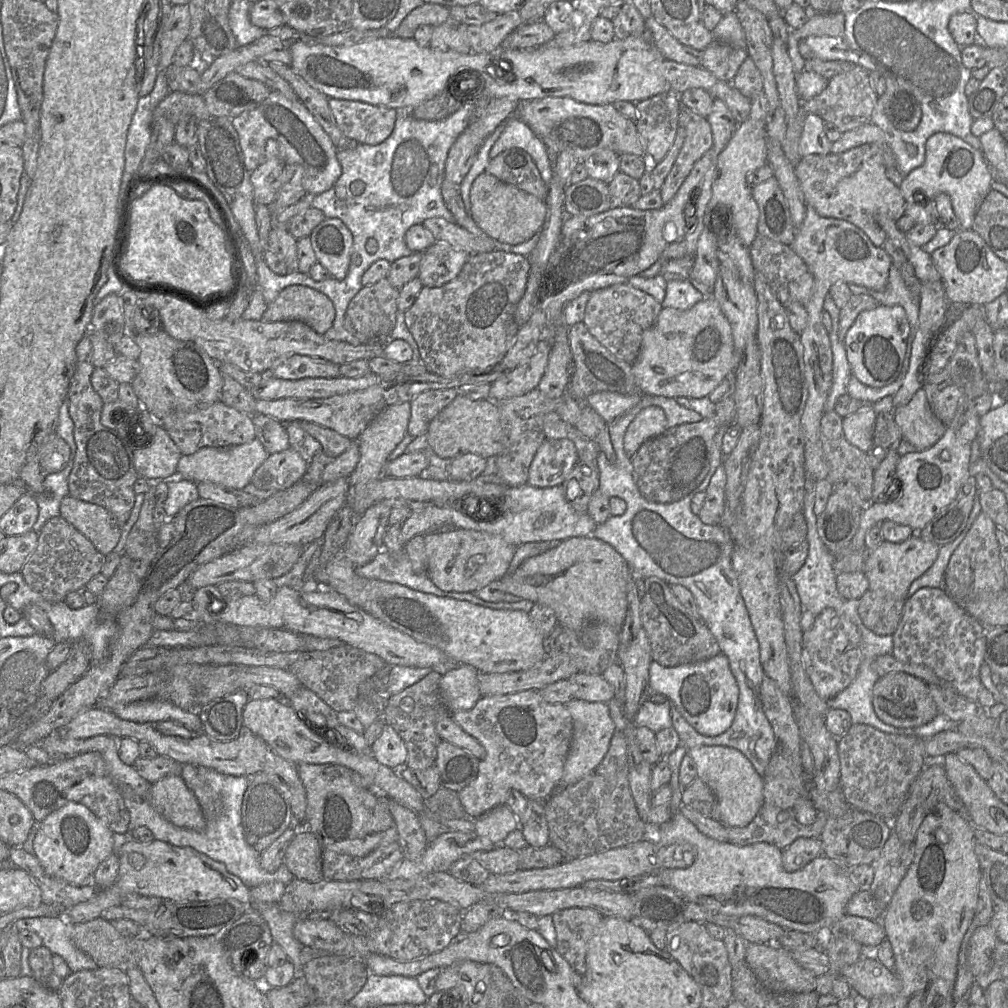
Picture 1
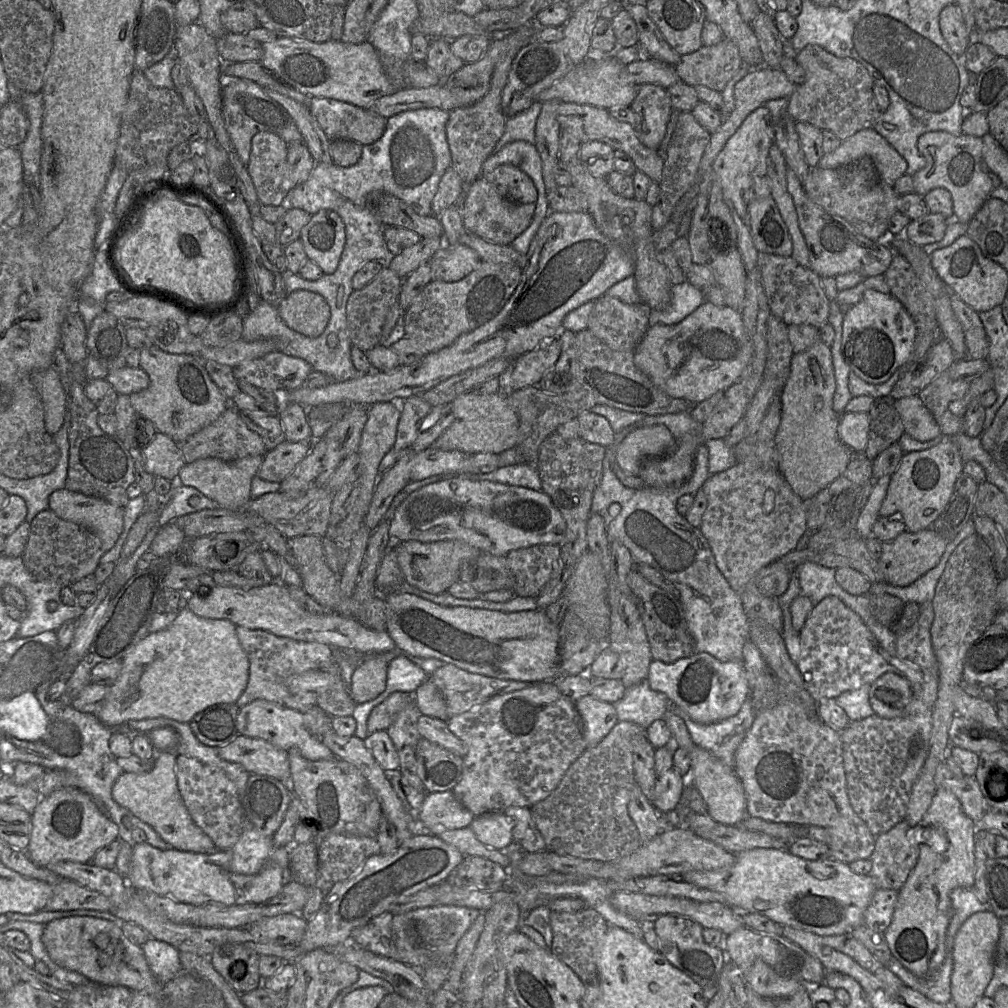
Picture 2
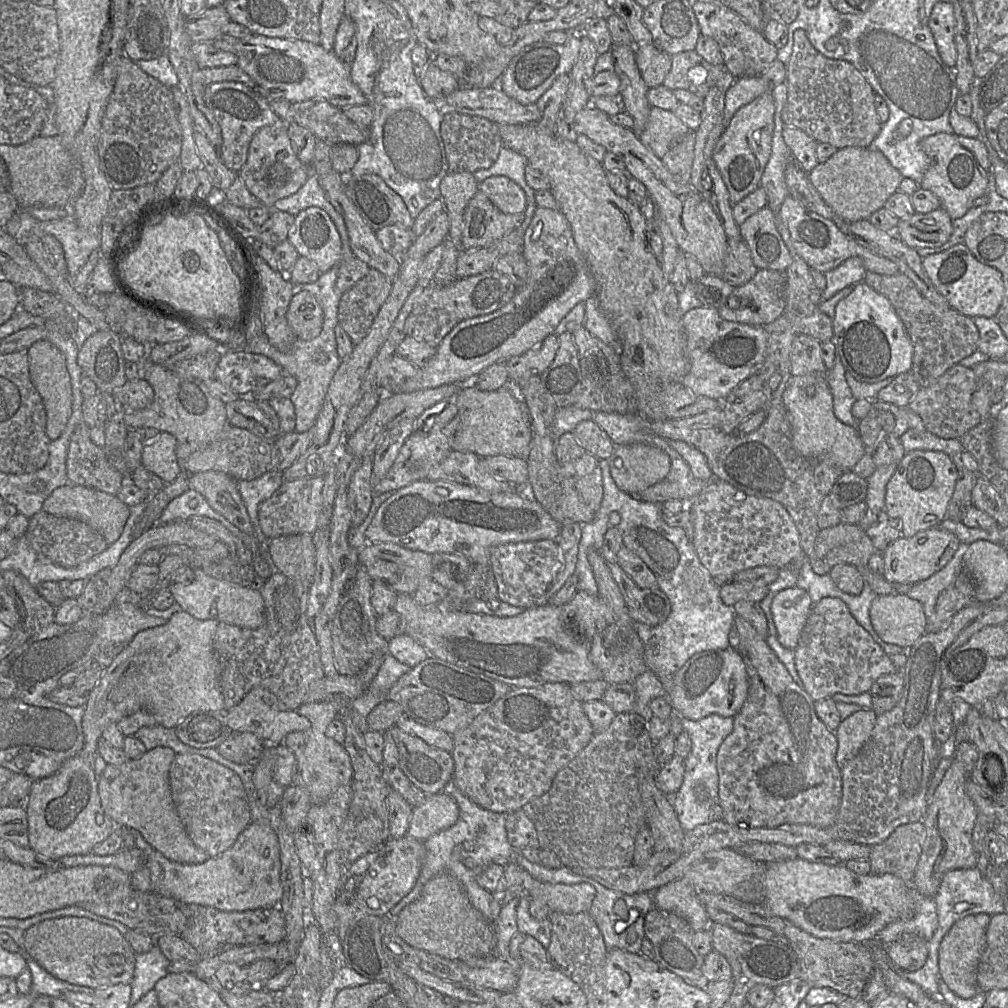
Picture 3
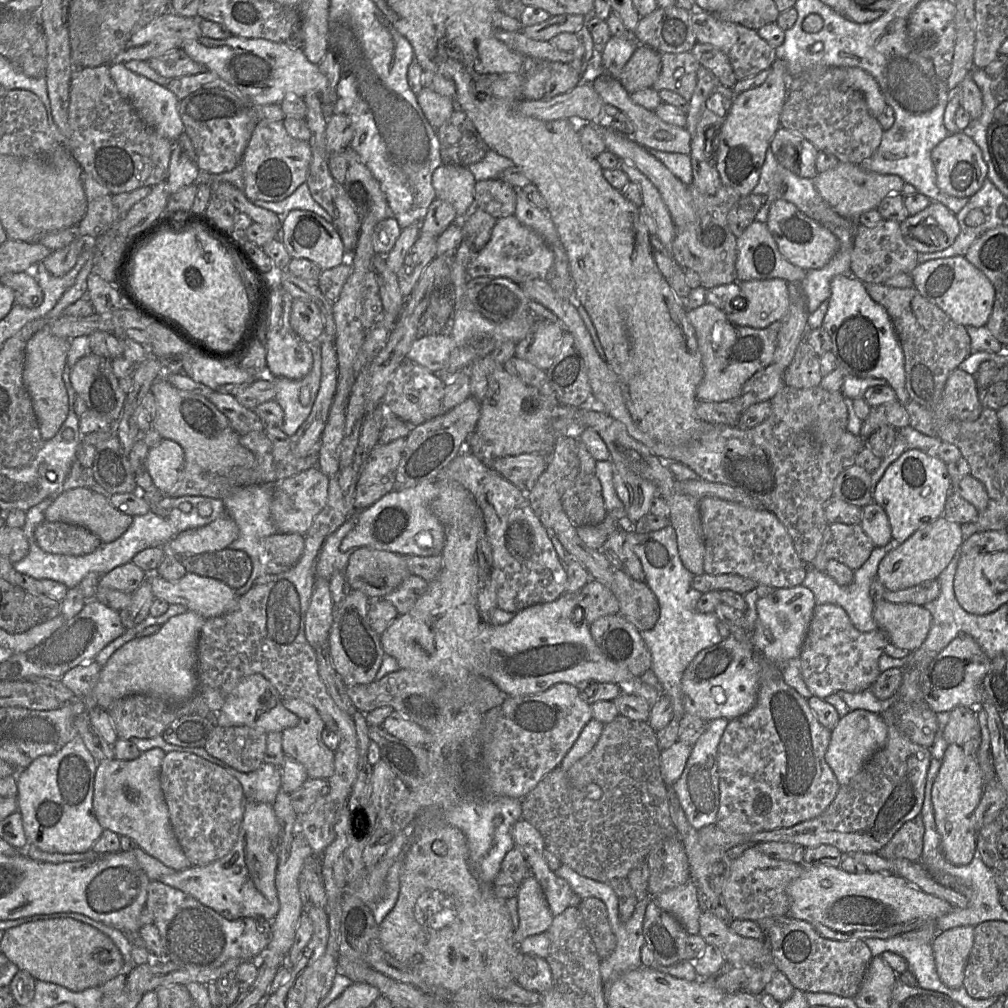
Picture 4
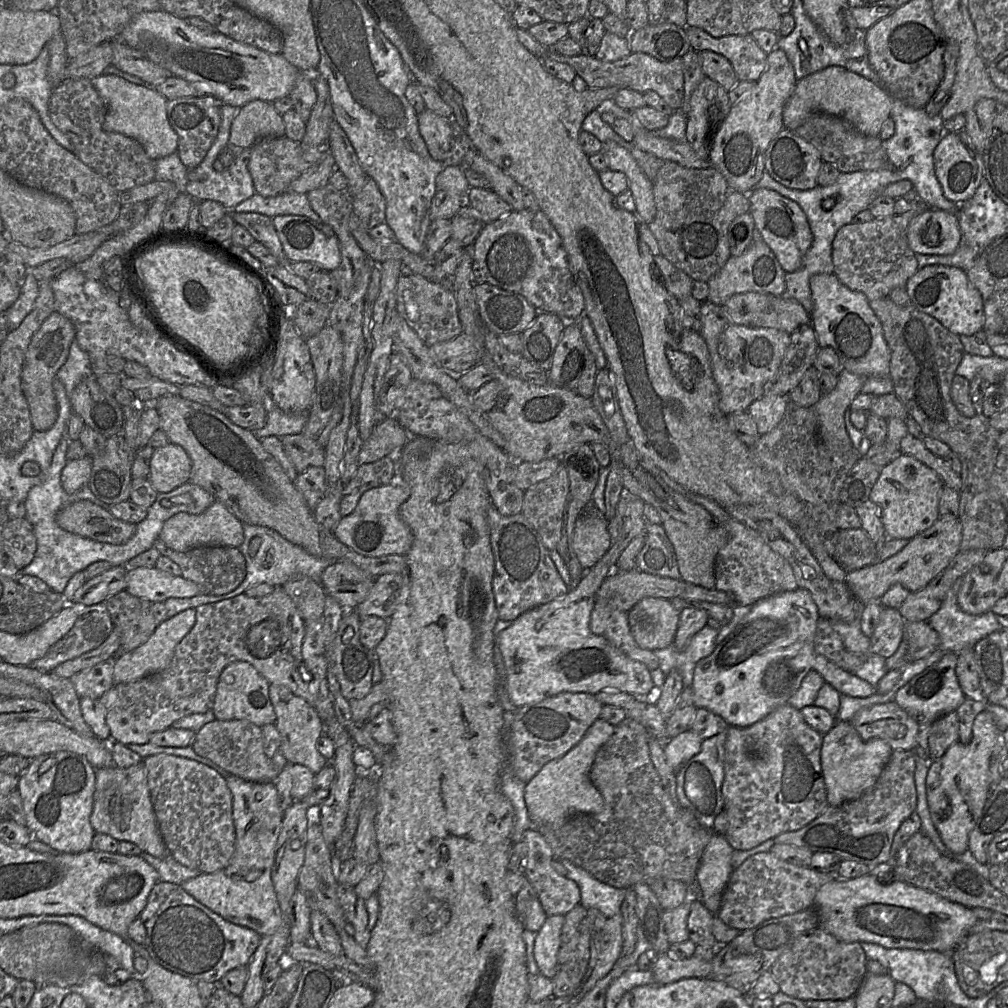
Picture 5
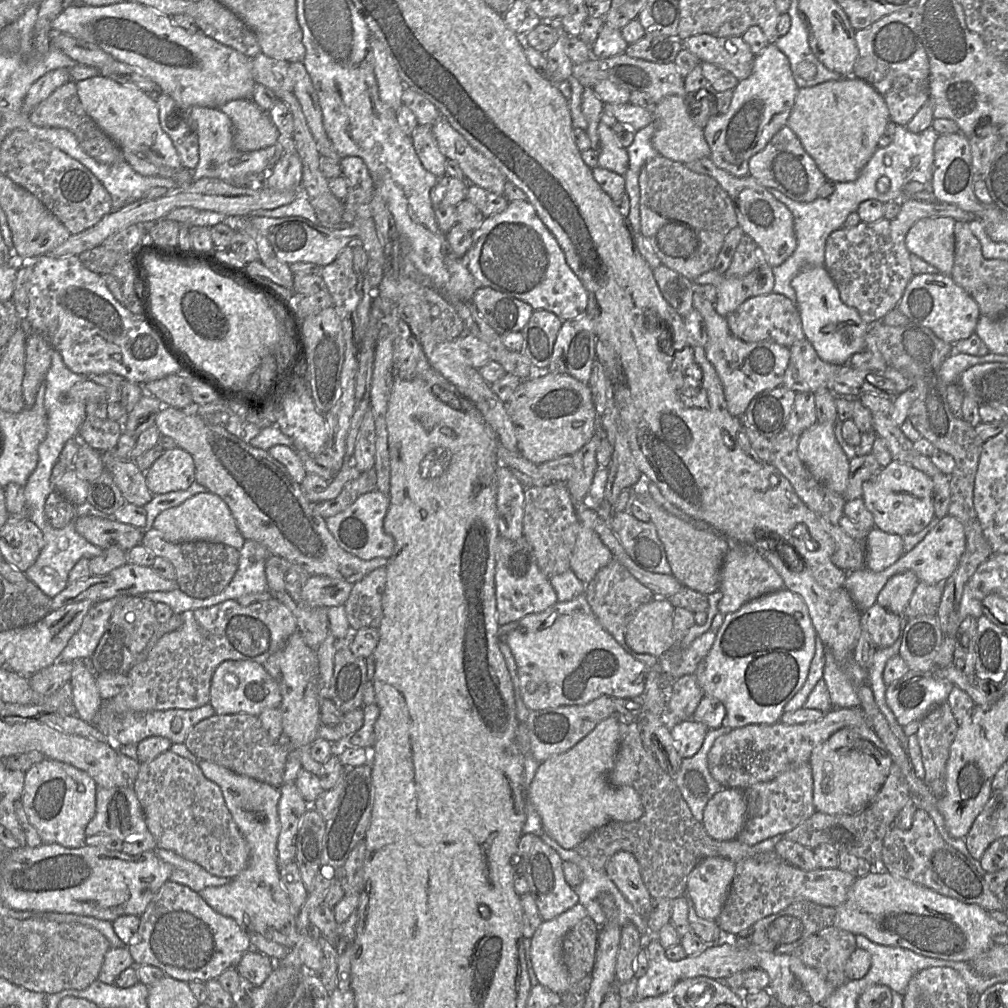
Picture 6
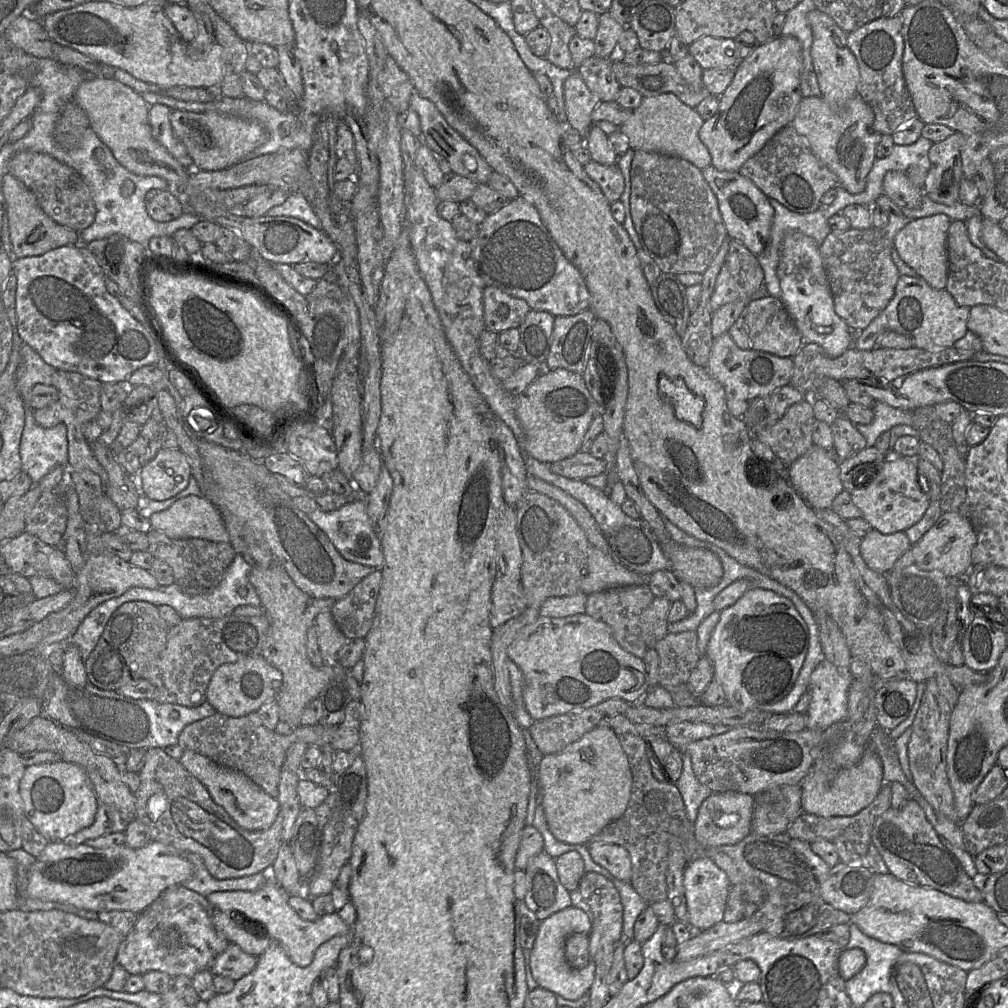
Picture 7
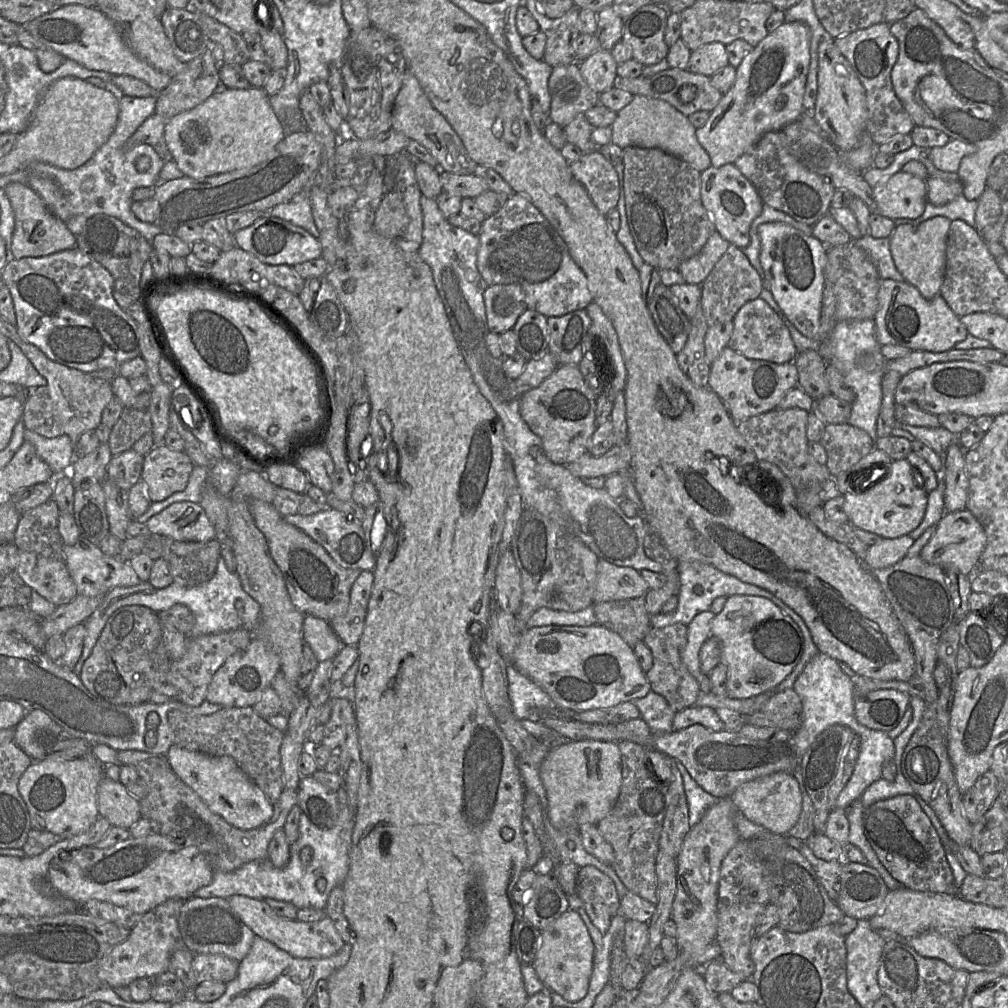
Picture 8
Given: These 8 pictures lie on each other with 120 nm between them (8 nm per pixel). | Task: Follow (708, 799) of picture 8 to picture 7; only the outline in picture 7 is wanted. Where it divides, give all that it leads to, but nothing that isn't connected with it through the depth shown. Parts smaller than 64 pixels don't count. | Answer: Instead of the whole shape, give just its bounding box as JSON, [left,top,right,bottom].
[676,754,714,823]

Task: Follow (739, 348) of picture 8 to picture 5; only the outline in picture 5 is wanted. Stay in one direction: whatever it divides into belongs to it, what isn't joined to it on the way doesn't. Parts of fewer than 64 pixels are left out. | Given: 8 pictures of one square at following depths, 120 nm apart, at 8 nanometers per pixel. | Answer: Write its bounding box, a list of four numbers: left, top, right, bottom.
[722,293,811,335]

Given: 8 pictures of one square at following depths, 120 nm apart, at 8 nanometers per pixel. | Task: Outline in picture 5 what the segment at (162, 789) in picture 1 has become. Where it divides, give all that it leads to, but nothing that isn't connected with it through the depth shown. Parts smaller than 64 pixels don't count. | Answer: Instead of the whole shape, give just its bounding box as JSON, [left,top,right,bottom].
[90,761,169,858]

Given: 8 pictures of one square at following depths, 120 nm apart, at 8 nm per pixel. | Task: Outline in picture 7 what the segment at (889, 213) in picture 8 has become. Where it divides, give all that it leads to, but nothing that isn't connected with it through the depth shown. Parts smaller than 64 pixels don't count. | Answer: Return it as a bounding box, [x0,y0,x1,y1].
[882,171,924,209]

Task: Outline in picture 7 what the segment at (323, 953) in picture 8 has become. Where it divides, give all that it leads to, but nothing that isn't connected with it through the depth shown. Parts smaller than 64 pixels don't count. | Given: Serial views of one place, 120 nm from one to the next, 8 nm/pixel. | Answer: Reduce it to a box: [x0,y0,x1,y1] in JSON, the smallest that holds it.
[206,881,350,967]

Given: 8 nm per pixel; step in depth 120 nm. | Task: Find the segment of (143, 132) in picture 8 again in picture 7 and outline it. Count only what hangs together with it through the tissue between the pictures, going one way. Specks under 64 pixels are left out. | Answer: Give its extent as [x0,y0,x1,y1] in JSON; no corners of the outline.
[149,104,193,171]

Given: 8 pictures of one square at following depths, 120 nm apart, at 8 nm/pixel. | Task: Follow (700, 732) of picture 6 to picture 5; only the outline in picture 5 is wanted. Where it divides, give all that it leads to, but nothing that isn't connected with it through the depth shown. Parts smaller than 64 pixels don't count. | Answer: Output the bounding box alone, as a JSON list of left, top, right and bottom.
[664,729,703,771]

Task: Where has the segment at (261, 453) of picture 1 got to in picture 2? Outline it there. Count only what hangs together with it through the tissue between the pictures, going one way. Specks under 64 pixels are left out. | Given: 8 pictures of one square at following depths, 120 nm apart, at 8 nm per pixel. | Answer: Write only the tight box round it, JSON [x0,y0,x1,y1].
[178,456,264,511]

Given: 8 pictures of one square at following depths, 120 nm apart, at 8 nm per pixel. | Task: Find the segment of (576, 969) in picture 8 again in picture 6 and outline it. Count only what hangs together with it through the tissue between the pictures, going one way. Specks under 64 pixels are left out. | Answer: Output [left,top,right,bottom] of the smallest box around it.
[530,903,588,995]

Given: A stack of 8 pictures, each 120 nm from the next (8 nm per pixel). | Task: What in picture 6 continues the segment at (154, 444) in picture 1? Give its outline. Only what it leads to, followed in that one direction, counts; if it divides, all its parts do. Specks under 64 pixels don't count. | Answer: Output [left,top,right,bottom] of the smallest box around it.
[145,447,195,496]

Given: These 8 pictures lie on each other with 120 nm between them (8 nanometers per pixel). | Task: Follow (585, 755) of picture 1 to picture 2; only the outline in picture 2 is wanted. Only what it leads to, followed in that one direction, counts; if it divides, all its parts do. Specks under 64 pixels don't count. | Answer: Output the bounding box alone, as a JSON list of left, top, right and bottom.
[575,695,618,747]

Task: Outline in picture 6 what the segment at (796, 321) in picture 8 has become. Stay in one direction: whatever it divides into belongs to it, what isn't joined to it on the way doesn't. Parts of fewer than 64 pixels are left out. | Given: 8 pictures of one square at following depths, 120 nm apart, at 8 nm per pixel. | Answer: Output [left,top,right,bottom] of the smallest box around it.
[791,265,870,364]

